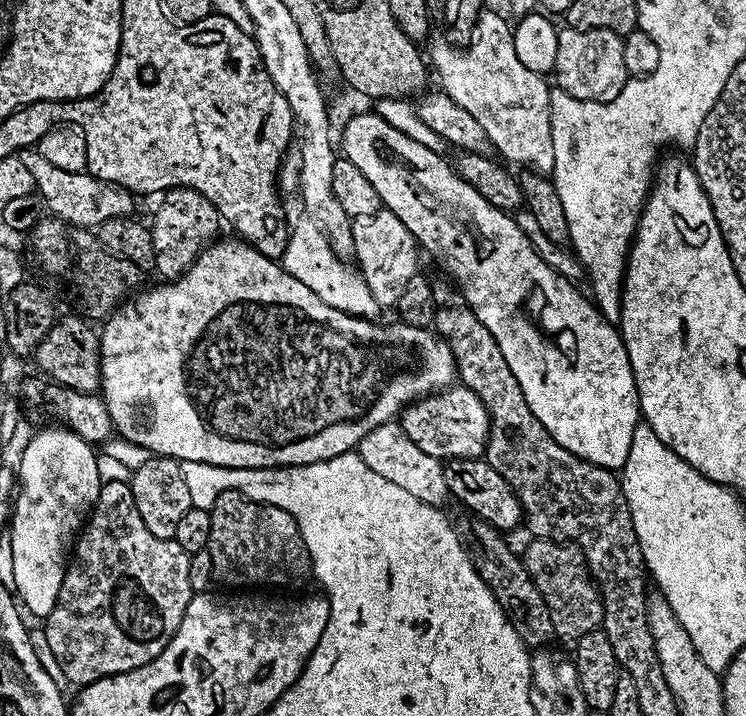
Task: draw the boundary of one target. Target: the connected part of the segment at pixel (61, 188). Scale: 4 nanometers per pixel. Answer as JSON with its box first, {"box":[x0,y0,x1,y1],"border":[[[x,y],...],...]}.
{"box":[17,147,135,228],"border":[[[35,147],[20,149],[17,156],[19,162],[24,163],[26,170],[33,175],[37,192],[44,200],[45,209],[55,219],[62,220],[71,227],[97,228],[112,217],[130,216],[135,213],[135,195],[116,184],[108,184],[89,172],[61,170],[58,166],[51,165]]]}

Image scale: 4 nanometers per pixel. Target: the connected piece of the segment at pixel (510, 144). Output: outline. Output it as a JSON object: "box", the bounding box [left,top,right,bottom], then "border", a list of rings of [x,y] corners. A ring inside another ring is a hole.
{"box":[430,11,554,173],"border":[[[481,11],[475,25],[476,41],[469,48],[436,44],[430,64],[440,75],[439,87],[462,110],[474,114],[478,126],[486,130],[493,149],[509,165],[525,164],[525,169],[551,173],[554,166],[554,138],[550,126],[550,84],[541,73],[522,66],[514,50],[513,29],[496,12]]]}

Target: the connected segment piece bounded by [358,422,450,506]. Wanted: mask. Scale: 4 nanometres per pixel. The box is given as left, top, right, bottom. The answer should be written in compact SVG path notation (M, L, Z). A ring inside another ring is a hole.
M399 422L380 424L374 430L370 430L370 434L366 434L366 438L360 440L358 451L362 462L366 462L366 466L370 466L374 474L382 474L386 482L402 486L402 490L414 494L414 498L427 504L444 506L444 503L449 503L444 464L430 454L425 454L423 450L418 450L418 446L414 446L414 442L406 438Z

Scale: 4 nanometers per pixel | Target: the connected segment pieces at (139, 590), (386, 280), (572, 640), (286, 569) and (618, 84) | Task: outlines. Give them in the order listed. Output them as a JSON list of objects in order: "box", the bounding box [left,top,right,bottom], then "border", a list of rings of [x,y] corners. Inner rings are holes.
[{"box":[43,482,194,686],"border":[[[103,482],[96,504],[74,545],[64,573],[56,608],[43,621],[44,640],[60,667],[59,675],[75,686],[93,684],[114,674],[129,672],[149,664],[174,638],[186,606],[194,595],[190,586],[190,553],[175,538],[154,538],[138,514],[129,482]]]},{"box":[352,210,418,309],"border":[[[381,210],[374,214],[362,214],[352,221],[354,234],[355,259],[360,260],[358,271],[370,286],[370,297],[382,307],[391,309],[402,298],[406,282],[418,274],[416,268],[416,239],[402,226],[402,222],[393,212]]]},{"box":[522,539,604,646],"border":[[[529,539],[529,544],[522,548],[522,559],[530,578],[534,578],[534,586],[538,586],[538,594],[546,601],[546,610],[550,610],[550,622],[554,622],[556,640],[559,643],[574,646],[578,638],[590,634],[590,630],[600,628],[604,623],[604,607],[600,592],[596,589],[596,581],[588,572],[586,558],[580,552],[577,544],[562,540],[538,540]]]},{"box":[208,492,313,590],"border":[[[223,492],[218,494],[218,498],[214,502],[214,506],[210,509],[212,513],[212,521],[210,522],[210,542],[208,543],[208,553],[210,554],[210,562],[214,562],[214,577],[224,584],[229,584],[232,590],[256,590],[259,584],[273,584],[276,588],[300,588],[307,580],[313,579],[312,575],[312,559],[310,558],[310,550],[306,550],[306,542],[302,538],[302,534],[298,530],[298,522],[294,522],[294,518],[286,510],[278,510],[278,506],[270,506],[269,504],[259,504],[253,500],[247,500],[241,492]]]},{"box":[554,27,629,102],"border":[[[561,27],[556,33],[558,54],[554,69],[555,83],[566,94],[590,102],[610,102],[618,98],[622,86],[626,86],[629,74],[622,59],[622,37],[610,30],[578,30]]]}]

